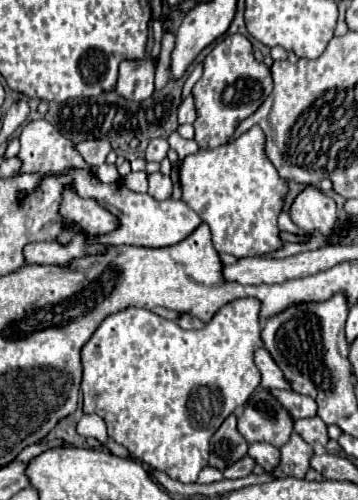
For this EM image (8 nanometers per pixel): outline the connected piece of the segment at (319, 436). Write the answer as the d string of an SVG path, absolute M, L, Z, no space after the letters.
M319 416L295 420L295 422L293 422L293 428L295 428L297 434L301 434L301 438L303 438L307 444L321 442L321 444L325 446L327 440L329 440L329 436L327 436L327 426L325 426L325 422L321 422Z

